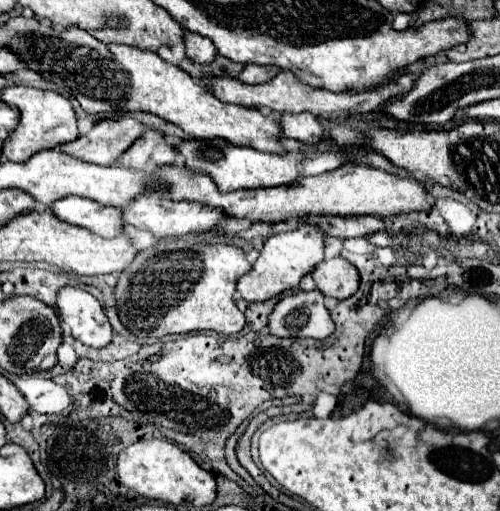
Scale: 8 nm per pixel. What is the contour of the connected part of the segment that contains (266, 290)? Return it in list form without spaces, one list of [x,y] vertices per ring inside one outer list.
[[[300,223],[300,229],[296,229],[296,231],[276,233],[264,243],[260,257],[256,259],[252,269],[238,279],[236,291],[240,293],[240,297],[244,301],[256,303],[256,301],[268,301],[284,291],[296,289],[300,279],[304,275],[312,273],[316,269],[316,265],[322,263],[324,247],[326,247],[324,233],[316,225],[310,225],[310,223]]]

